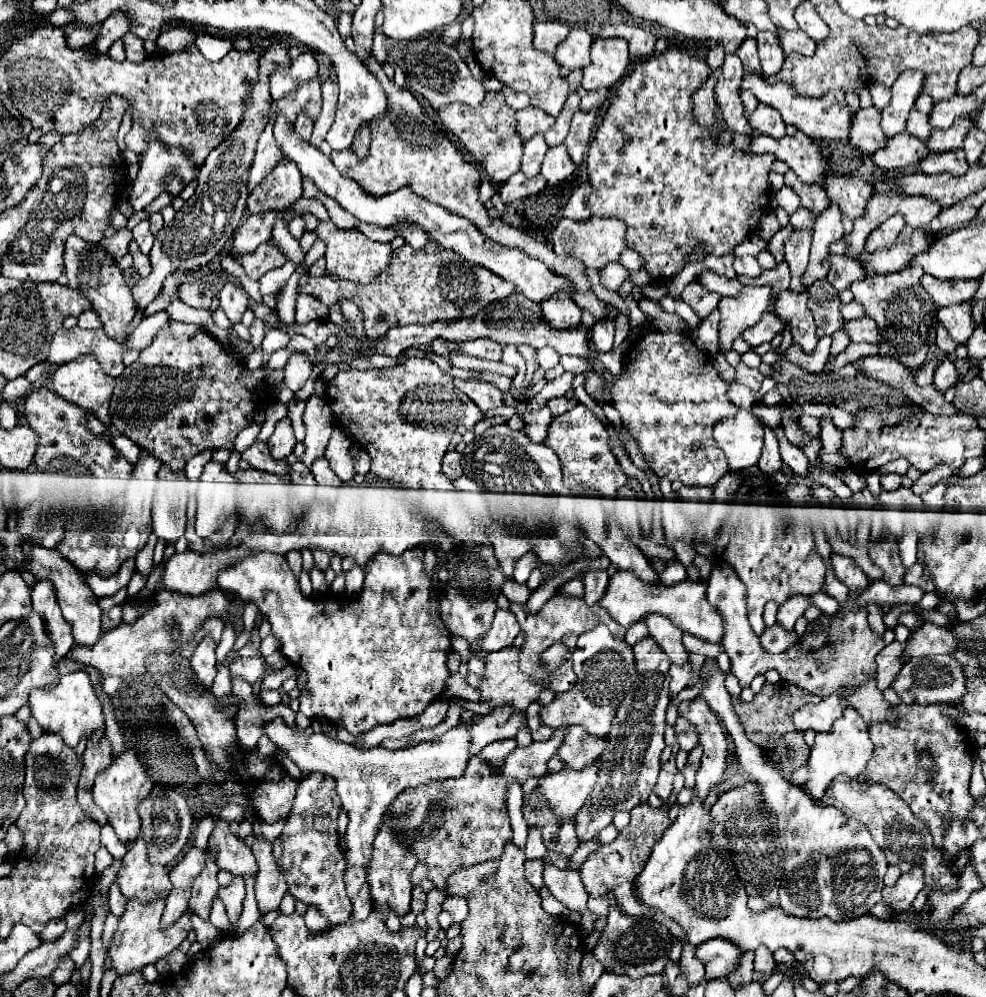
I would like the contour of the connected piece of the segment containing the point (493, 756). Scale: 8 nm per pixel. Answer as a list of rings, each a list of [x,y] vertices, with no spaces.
[[[503,739],[503,741],[493,741],[491,745],[481,749],[481,757],[491,765],[491,769],[495,769],[495,773],[499,773],[499,769],[503,769],[503,761],[505,757],[517,747],[515,739]]]

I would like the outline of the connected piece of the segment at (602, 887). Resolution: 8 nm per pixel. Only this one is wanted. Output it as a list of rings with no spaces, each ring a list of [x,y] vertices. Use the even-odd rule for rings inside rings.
[[[649,803],[635,805],[635,809],[631,809],[629,825],[623,831],[619,831],[619,835],[613,843],[599,845],[599,849],[593,851],[587,857],[587,861],[581,865],[579,873],[581,873],[581,881],[589,895],[603,897],[607,893],[615,893],[615,901],[617,901],[621,913],[631,915],[631,917],[643,917],[643,915],[651,917],[651,919],[659,921],[661,925],[665,925],[671,931],[671,935],[679,937],[679,935],[683,935],[683,929],[679,929],[679,925],[675,925],[675,921],[671,921],[669,917],[663,917],[663,913],[659,913],[659,909],[647,909],[647,905],[643,905],[639,901],[639,895],[635,893],[635,877],[639,877],[639,873],[643,871],[643,865],[649,859],[651,847],[661,839],[663,831],[669,825],[671,825],[671,819],[663,807],[651,807]]]

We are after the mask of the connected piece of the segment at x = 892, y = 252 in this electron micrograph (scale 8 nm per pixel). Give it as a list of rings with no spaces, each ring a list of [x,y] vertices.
[[[905,225],[905,231],[899,237],[899,243],[889,249],[877,249],[875,253],[869,253],[867,259],[861,259],[863,271],[878,274],[897,272],[907,266],[909,260],[926,251],[930,241],[926,238],[926,230]]]

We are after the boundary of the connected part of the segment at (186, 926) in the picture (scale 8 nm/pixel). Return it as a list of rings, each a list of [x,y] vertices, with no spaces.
[[[155,897],[155,901],[149,901],[149,903],[141,903],[141,901],[135,901],[135,899],[127,901],[127,909],[119,917],[119,927],[113,935],[111,947],[107,951],[111,965],[113,965],[113,969],[117,969],[119,975],[139,971],[141,967],[155,963],[157,959],[167,956],[179,947],[183,939],[187,937],[187,933],[191,931],[189,913],[183,913],[183,917],[179,917],[179,921],[175,921],[171,927],[161,929],[159,921],[161,921],[163,909],[165,909],[165,897]]]

